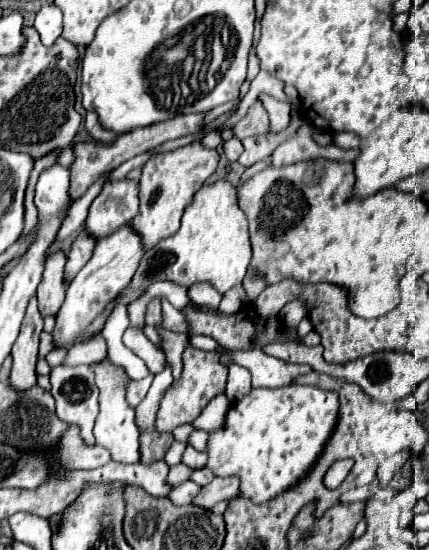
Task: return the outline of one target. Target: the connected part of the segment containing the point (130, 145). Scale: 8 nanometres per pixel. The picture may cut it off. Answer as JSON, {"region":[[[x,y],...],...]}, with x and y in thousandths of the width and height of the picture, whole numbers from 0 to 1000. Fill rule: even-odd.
{"region":[[[436,205],[436,209],[413,209],[403,216],[389,216],[389,220],[375,220],[375,224],[357,224],[357,227],[343,227],[343,231],[319,231],[282,249],[268,253],[268,260],[259,264],[240,264],[240,260],[226,260],[226,256],[179,256],[170,260],[170,278],[175,278],[175,289],[170,296],[161,300],[161,315],[166,315],[166,336],[161,336],[161,373],[152,380],[152,391],[161,387],[166,373],[207,344],[207,336],[217,336],[231,322],[240,322],[245,315],[273,307],[282,296],[291,296],[296,289],[315,285],[315,282],[329,282],[347,271],[361,271],[389,256],[403,256],[403,253],[417,253],[417,249],[431,249],[431,245],[445,245],[445,242],[459,242],[473,235],[473,220],[478,220],[478,209],[483,205]]]}

